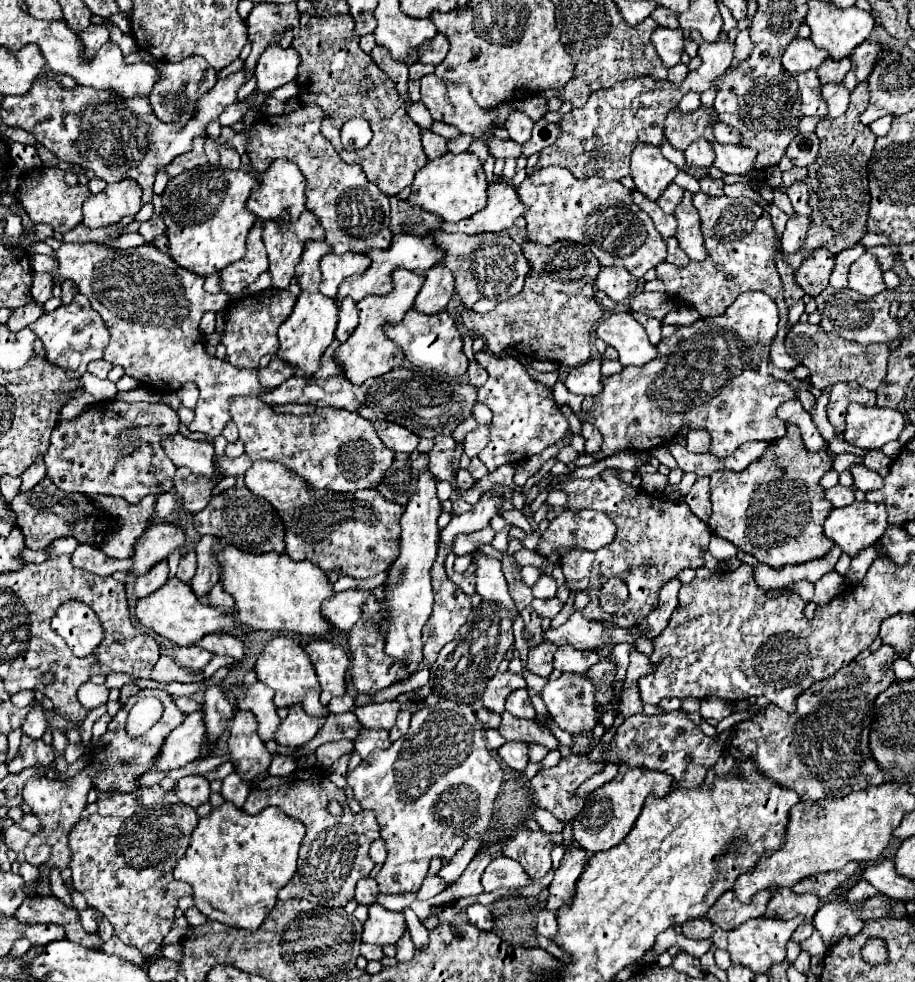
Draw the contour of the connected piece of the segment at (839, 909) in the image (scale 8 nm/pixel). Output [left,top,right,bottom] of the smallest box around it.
[814,896,888,950]

